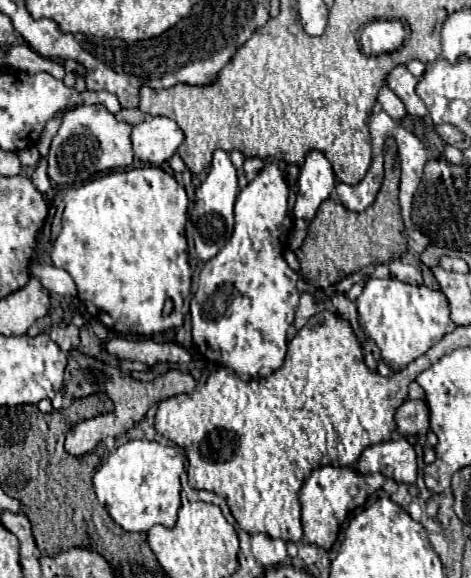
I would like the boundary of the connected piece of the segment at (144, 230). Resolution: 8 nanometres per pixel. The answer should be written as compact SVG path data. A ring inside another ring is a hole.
M142 167L142 169L106 173L104 177L94 179L92 183L86 183L86 185L76 187L76 189L68 189L64 195L64 203L66 203L66 209L62 215L62 231L60 231L60 235L52 247L52 261L56 267L62 267L72 275L72 279L78 287L78 299L84 301L88 313L116 333L138 333L138 335L150 337L150 335L162 333L170 327L180 327L182 325L182 303L190 295L190 281L192 281L185 235L185 225L188 219L188 196L184 187L178 185L176 179L172 175L168 175L166 171L162 171L160 167ZM166 299L174 301L174 311L168 317L162 315L162 307L164 307Z

